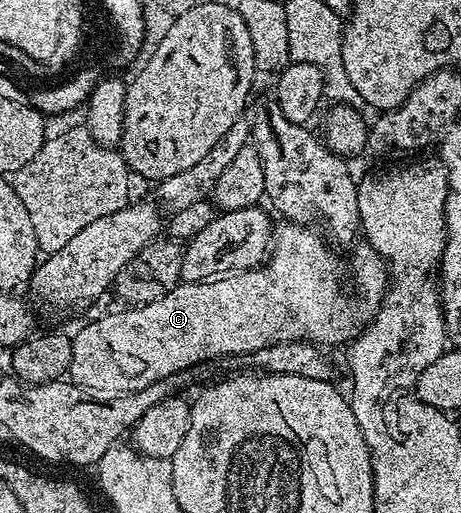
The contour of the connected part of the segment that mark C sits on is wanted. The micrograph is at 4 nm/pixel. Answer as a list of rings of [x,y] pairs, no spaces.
[[[279,223],[270,254],[261,268],[232,272],[213,280],[202,280],[198,284],[180,283],[172,294],[164,294],[164,298],[156,298],[156,302],[122,310],[126,312],[110,312],[84,325],[72,336],[74,345],[69,379],[97,392],[135,392],[144,390],[144,386],[152,382],[168,378],[168,374],[176,374],[197,364],[205,365],[206,360],[214,360],[217,356],[245,356],[247,352],[273,344],[286,344],[289,340],[313,342],[319,346],[349,345],[361,336],[362,329],[378,313],[388,287],[386,262],[375,248],[365,242],[359,243],[350,256],[350,280],[354,283],[354,289],[346,292],[346,268],[341,258],[314,230],[304,224]]]

